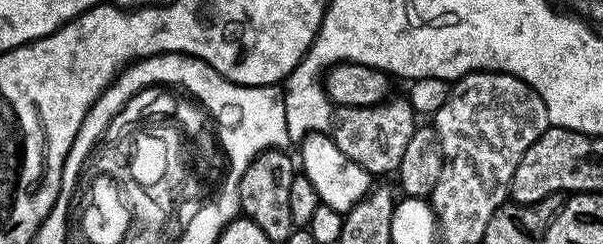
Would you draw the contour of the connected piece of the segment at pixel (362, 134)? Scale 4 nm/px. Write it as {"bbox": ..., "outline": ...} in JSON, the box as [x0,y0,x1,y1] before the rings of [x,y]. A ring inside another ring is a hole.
{"bbox":[329,96,417,175],"outline":[[[406,96],[394,97],[369,107],[349,107],[348,109],[339,107],[333,113],[333,124],[329,130],[329,136],[335,140],[335,145],[341,152],[349,155],[349,159],[353,159],[353,163],[365,167],[365,171],[372,175],[394,174],[398,170],[401,159],[405,155],[405,146],[408,145],[409,139],[413,139],[417,128],[417,114],[410,100]]]}

